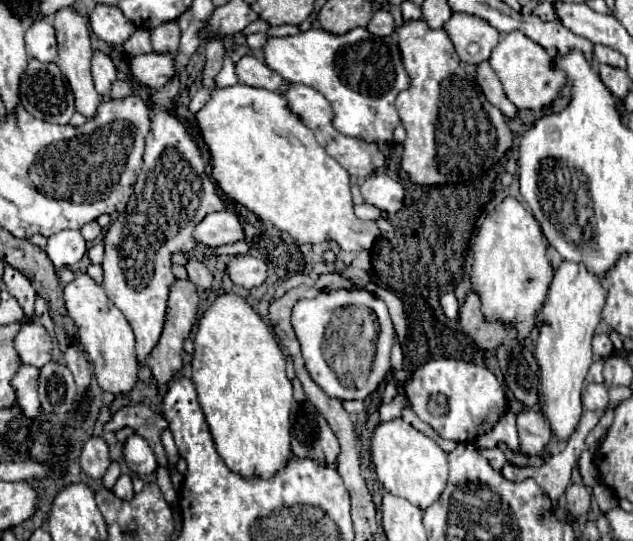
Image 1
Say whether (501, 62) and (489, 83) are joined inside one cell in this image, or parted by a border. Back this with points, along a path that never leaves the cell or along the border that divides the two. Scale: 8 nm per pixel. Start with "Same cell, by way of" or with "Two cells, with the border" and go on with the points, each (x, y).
Two cells, with the border (489, 60), (494, 72), (496, 72), (502, 83), (506, 98), (516, 106), (517, 111)

